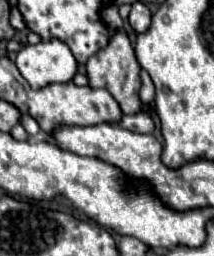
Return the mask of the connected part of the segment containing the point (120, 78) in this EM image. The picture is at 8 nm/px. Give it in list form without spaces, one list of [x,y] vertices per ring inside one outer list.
[[[117,32],[109,46],[99,50],[97,54],[93,54],[89,60],[87,60],[87,76],[89,76],[89,86],[91,88],[105,88],[119,104],[121,112],[125,114],[137,114],[143,110],[143,102],[139,98],[139,86],[141,86],[141,80],[139,80],[139,62],[135,58],[135,52],[131,48],[131,42],[127,38],[127,34],[123,32]]]

